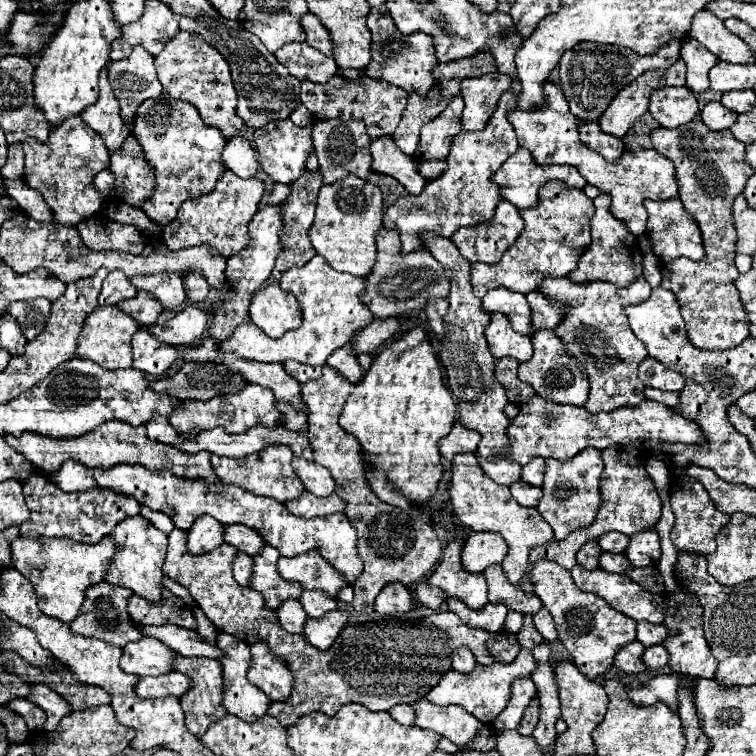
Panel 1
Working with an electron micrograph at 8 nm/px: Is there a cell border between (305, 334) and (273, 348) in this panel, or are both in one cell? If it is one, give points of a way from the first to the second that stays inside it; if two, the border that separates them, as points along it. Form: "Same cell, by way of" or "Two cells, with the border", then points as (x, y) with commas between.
Same cell, by way of (291, 346)

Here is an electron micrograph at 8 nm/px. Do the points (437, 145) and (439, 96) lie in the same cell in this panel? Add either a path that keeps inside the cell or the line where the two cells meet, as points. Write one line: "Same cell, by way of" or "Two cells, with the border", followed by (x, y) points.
Two cells, with the border (414, 156), (418, 148), (422, 127), (438, 117), (444, 109), (448, 108), (452, 99), (456, 95), (460, 95)

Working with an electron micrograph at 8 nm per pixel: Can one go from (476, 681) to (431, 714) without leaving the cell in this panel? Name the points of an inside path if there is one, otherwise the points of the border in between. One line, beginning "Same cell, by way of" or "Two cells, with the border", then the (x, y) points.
Two cells, with the border (426, 698), (430, 703), (435, 703), (436, 705), (446, 706), (452, 704), (464, 707), (468, 713), (471, 713), (476, 719), (481, 719), (485, 725)

